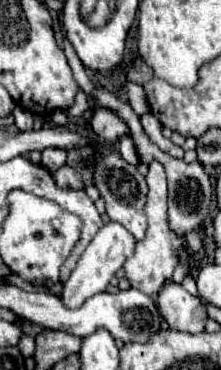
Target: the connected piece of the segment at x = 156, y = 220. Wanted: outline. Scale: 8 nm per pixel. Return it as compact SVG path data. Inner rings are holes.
M152 161L148 165L148 175L146 175L146 183L148 183L148 201L146 201L146 217L148 217L148 229L146 229L146 237L142 241L136 243L136 249L134 249L134 255L126 261L124 269L126 269L126 275L128 275L128 281L132 287L144 291L146 295L156 295L164 281L168 277L172 277L176 265L178 265L178 259L174 255L174 251L184 243L182 239L178 239L170 229L168 229L168 217L166 217L166 173L164 173L164 167L162 163L158 161Z

